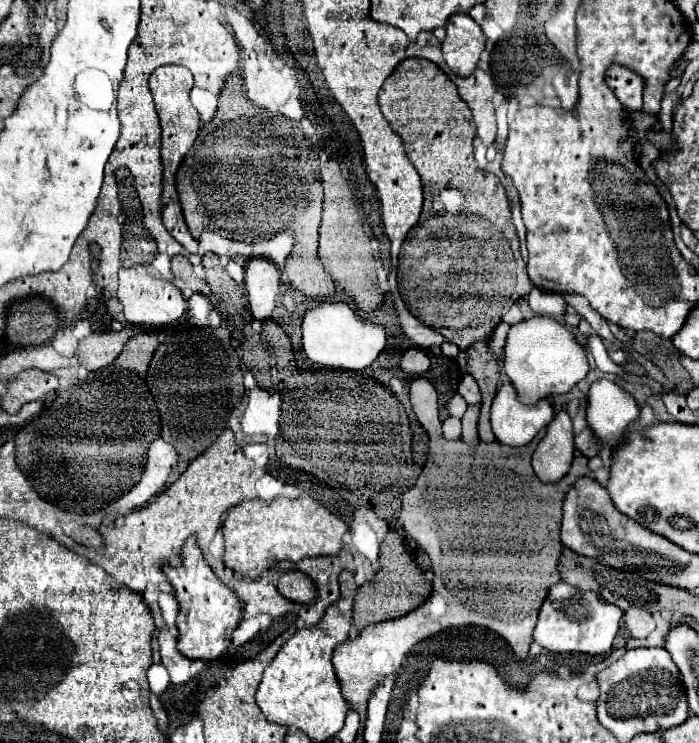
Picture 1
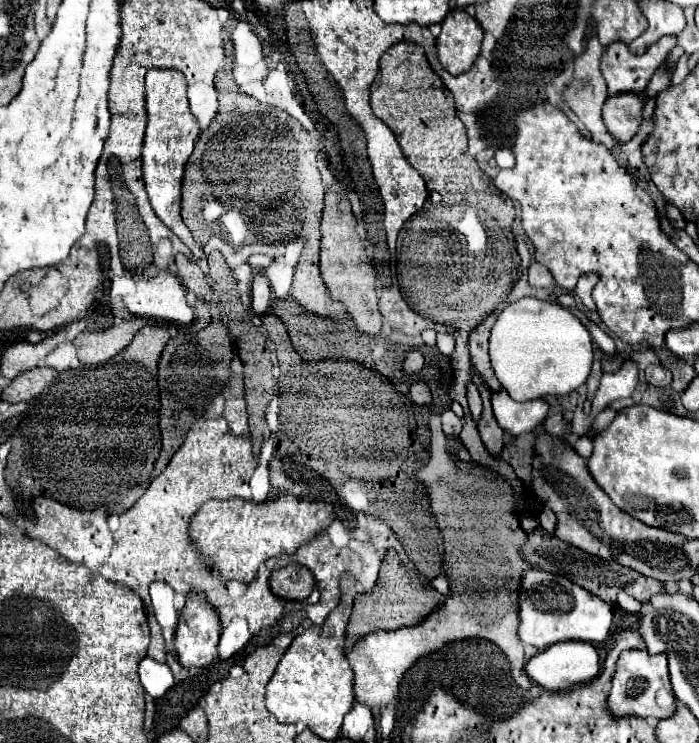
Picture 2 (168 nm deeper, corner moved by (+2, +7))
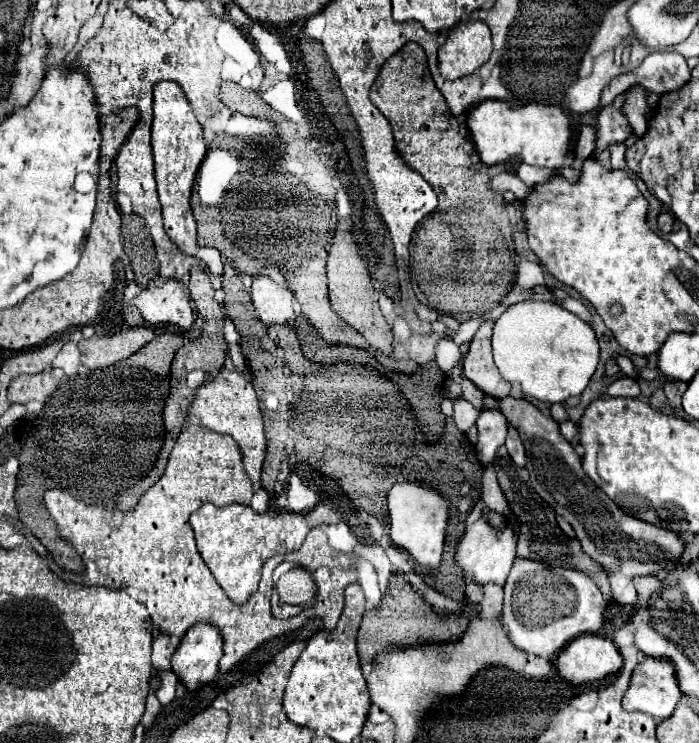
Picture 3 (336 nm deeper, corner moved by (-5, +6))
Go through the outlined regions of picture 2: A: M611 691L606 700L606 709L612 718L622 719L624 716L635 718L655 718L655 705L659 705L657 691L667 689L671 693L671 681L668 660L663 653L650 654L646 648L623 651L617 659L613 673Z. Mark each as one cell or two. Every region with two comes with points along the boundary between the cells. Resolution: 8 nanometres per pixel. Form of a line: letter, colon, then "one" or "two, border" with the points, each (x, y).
A: one

